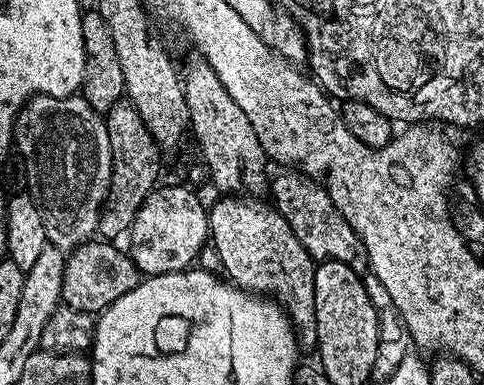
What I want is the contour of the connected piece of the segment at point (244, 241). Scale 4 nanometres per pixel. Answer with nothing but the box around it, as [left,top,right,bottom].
[209,196,318,347]

